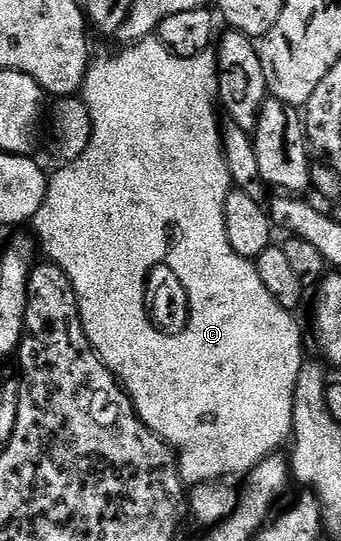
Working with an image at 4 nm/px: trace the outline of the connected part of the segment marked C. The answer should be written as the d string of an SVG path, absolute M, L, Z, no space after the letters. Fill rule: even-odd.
M156 37L142 39L120 50L124 51L117 55L104 55L97 63L95 60L89 66L84 78L82 98L88 106L92 122L90 145L74 162L63 164L58 168L60 170L51 174L46 197L42 201L42 207L32 218L30 227L38 240L39 250L44 250L48 254L45 256L62 268L66 277L70 277L80 320L90 345L102 362L112 370L117 383L128 392L138 417L142 417L148 428L176 452L181 479L188 485L216 483L227 480L224 478L235 471L251 471L266 456L277 454L283 448L280 446L284 442L289 442L293 434L294 385L306 361L304 335L296 324L296 315L283 308L263 285L255 262L238 257L238 253L230 249L230 241L226 237L224 202L232 186L224 157L222 123L221 120L216 120L218 92L215 54L206 50L189 59L183 59L171 55L166 45ZM155 271L162 274L160 283L151 279Z

